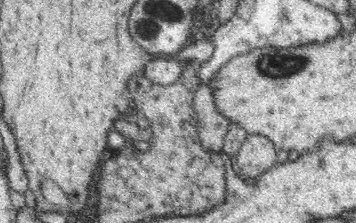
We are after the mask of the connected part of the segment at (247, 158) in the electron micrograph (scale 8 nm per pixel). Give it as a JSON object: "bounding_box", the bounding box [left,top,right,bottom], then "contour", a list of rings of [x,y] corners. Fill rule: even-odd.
{"bounding_box":[237,134,278,181],"contour":[[[249,134],[237,154],[238,173],[249,181],[256,180],[278,164],[277,151],[268,138],[258,134]]]}

